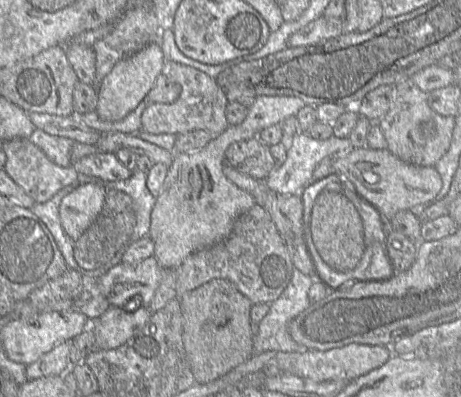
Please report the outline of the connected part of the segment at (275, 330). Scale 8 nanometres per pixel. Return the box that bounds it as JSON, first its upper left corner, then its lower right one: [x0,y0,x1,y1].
[253,267,315,354]

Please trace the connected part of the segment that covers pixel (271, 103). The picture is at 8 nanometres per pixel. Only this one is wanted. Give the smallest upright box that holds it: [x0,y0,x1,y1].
[149,96,305,269]

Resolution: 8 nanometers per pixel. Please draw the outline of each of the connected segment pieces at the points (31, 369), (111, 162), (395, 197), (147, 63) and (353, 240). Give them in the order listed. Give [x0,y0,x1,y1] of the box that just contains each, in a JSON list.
[[26,341,71,380],[71,152,132,182],[333,148,442,218],[96,42,164,121],[310,189,366,271]]

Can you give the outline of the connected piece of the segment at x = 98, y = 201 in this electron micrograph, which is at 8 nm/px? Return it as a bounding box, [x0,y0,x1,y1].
[59,183,106,241]

